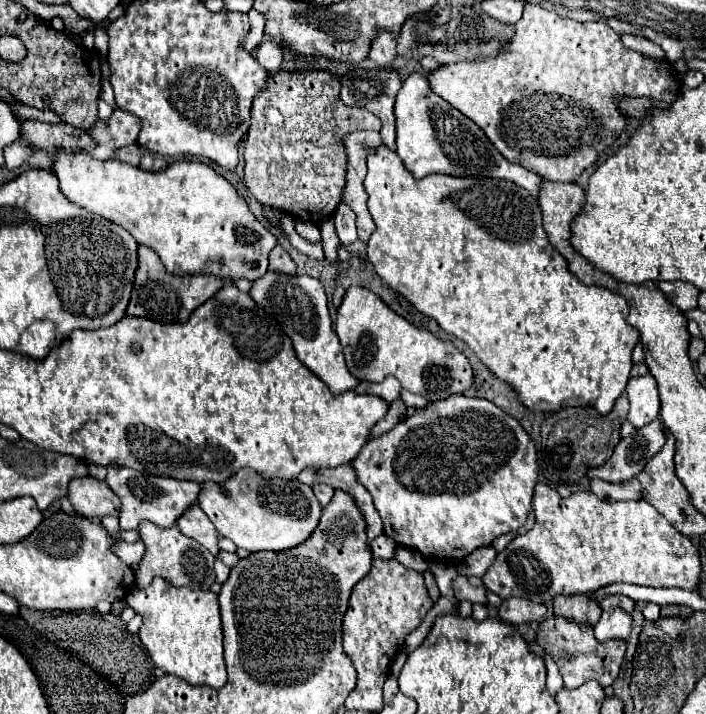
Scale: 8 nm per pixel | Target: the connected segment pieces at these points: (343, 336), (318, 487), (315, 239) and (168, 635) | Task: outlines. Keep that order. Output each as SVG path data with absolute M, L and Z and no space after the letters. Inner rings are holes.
M350 286L346 290L342 304L336 310L334 330L344 348L348 370L360 380L382 382L386 376L394 376L402 388L420 394L430 402L462 394L474 382L472 368L456 346L436 338L426 328L416 328L366 288Z
M314 484L312 490L314 490L314 494L316 494L316 498L318 498L318 502L322 506L326 506L332 500L332 496L334 496L334 488L328 486L328 484Z
M296 220L296 230L298 230L298 234L300 234L302 238L306 238L308 242L312 242L312 244L318 244L318 242L320 242L320 234L318 234L316 224Z
M156 578L146 590L134 590L128 594L126 602L136 608L136 612L144 618L140 626L140 640L146 646L152 662L162 668L166 674L176 674L178 678L196 684L222 688L226 684L226 666L224 666L224 646L222 646L222 624L218 610L218 596L214 592L190 590L190 588L174 588L164 578Z

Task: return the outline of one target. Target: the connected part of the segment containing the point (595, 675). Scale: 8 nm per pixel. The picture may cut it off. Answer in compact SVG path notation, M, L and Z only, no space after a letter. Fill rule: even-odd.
M550 616L540 622L536 640L558 664L560 674L564 678L564 688L578 688L586 680L596 680L600 686L610 686L614 678L618 676L620 666L624 662L624 654L626 654L624 640L598 642L590 626L580 626L580 624L568 622L566 618L558 618L558 616Z

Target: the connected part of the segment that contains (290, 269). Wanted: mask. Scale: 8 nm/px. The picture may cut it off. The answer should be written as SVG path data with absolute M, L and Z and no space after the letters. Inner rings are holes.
M278 244L274 246L274 250L270 252L270 266L268 270L272 272L282 272L282 274L296 274L296 264L290 258L288 252Z

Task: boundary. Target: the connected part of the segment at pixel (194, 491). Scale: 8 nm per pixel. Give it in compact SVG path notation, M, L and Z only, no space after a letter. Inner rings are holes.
M108 468L106 484L120 496L122 512L120 512L120 528L122 530L136 530L142 520L148 520L160 528L172 528L180 514L188 510L188 506L196 504L200 494L198 482L184 482L174 478L160 478L160 476L144 476L142 472L130 468Z

